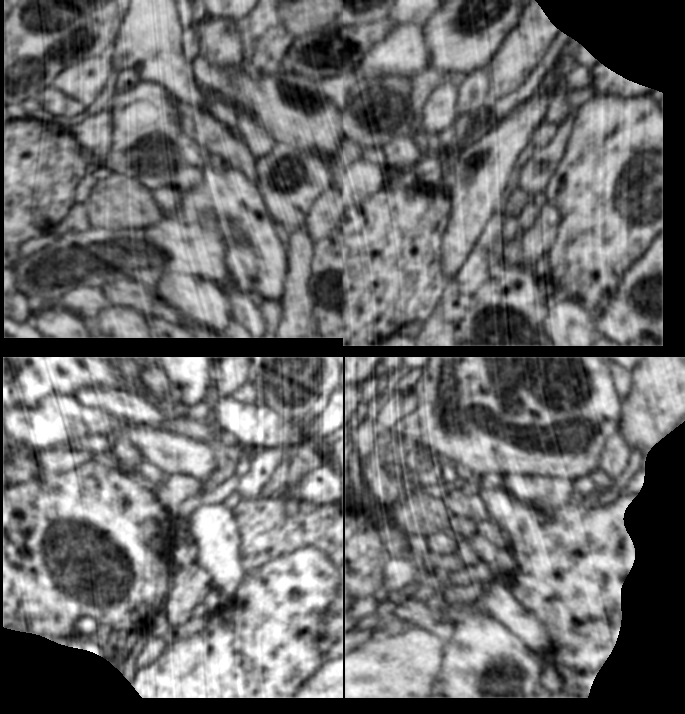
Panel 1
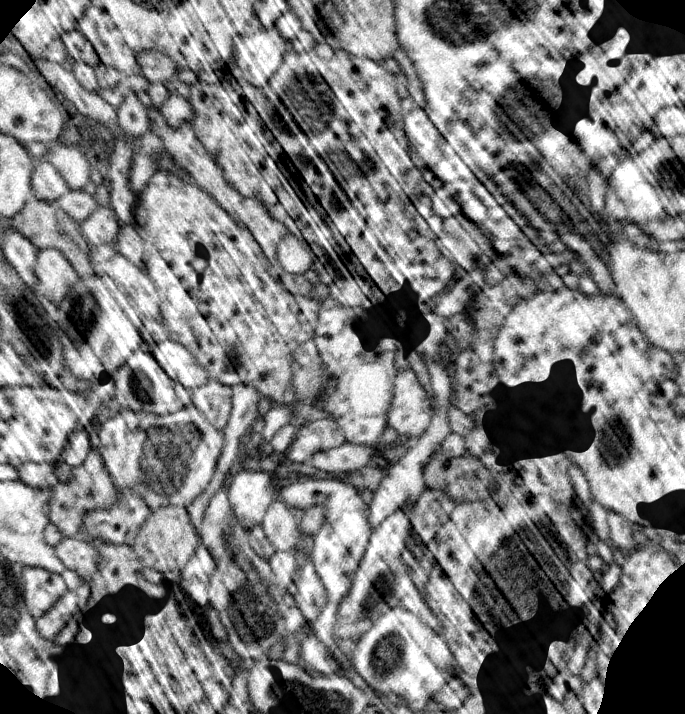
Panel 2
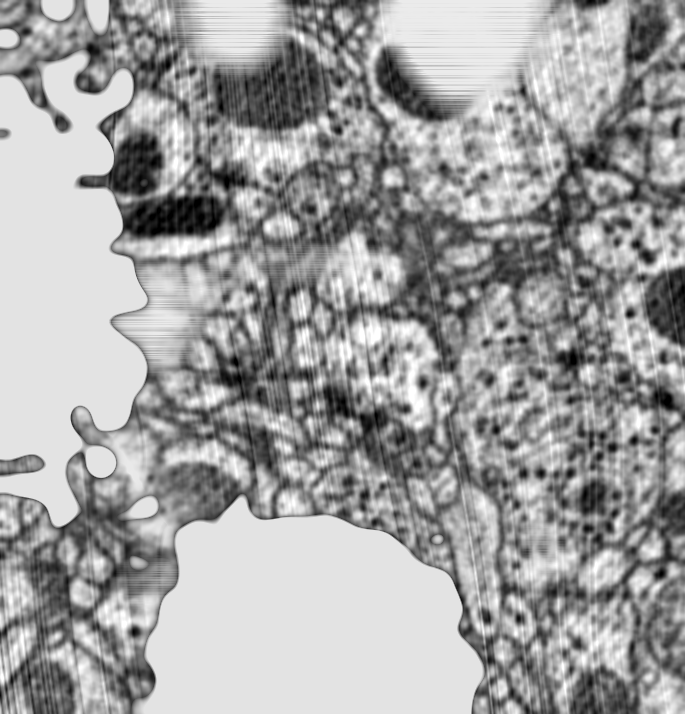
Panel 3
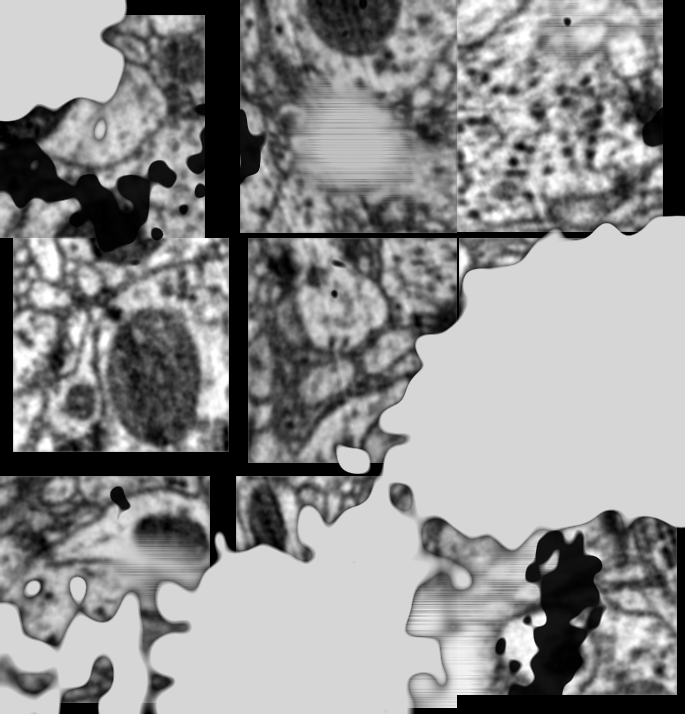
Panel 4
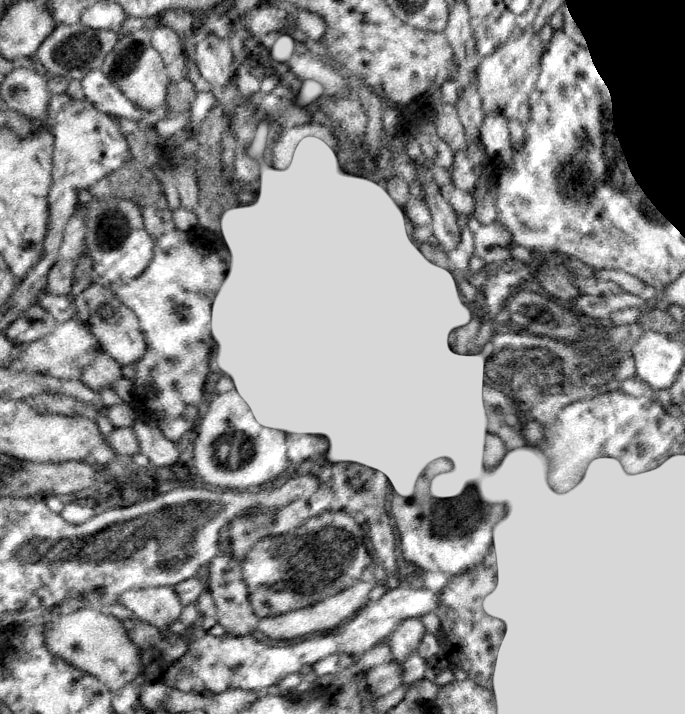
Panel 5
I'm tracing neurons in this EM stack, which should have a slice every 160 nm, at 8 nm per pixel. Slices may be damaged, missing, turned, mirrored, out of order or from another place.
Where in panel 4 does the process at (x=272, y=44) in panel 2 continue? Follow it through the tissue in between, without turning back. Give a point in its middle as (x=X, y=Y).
(x=631, y=55)

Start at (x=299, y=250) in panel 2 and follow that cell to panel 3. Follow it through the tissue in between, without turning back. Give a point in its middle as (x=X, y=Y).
(x=444, y=481)

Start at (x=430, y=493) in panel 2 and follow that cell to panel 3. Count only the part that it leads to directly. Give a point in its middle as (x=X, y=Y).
(x=246, y=200)

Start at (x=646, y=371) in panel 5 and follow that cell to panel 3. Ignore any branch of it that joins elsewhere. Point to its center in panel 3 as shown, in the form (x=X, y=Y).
(x=684, y=140)

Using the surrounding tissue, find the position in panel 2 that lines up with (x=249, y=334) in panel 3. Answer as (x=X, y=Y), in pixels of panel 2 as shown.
(x=296, y=492)

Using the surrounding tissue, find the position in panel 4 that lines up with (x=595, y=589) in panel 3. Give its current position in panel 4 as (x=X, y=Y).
(x=632, y=55)

